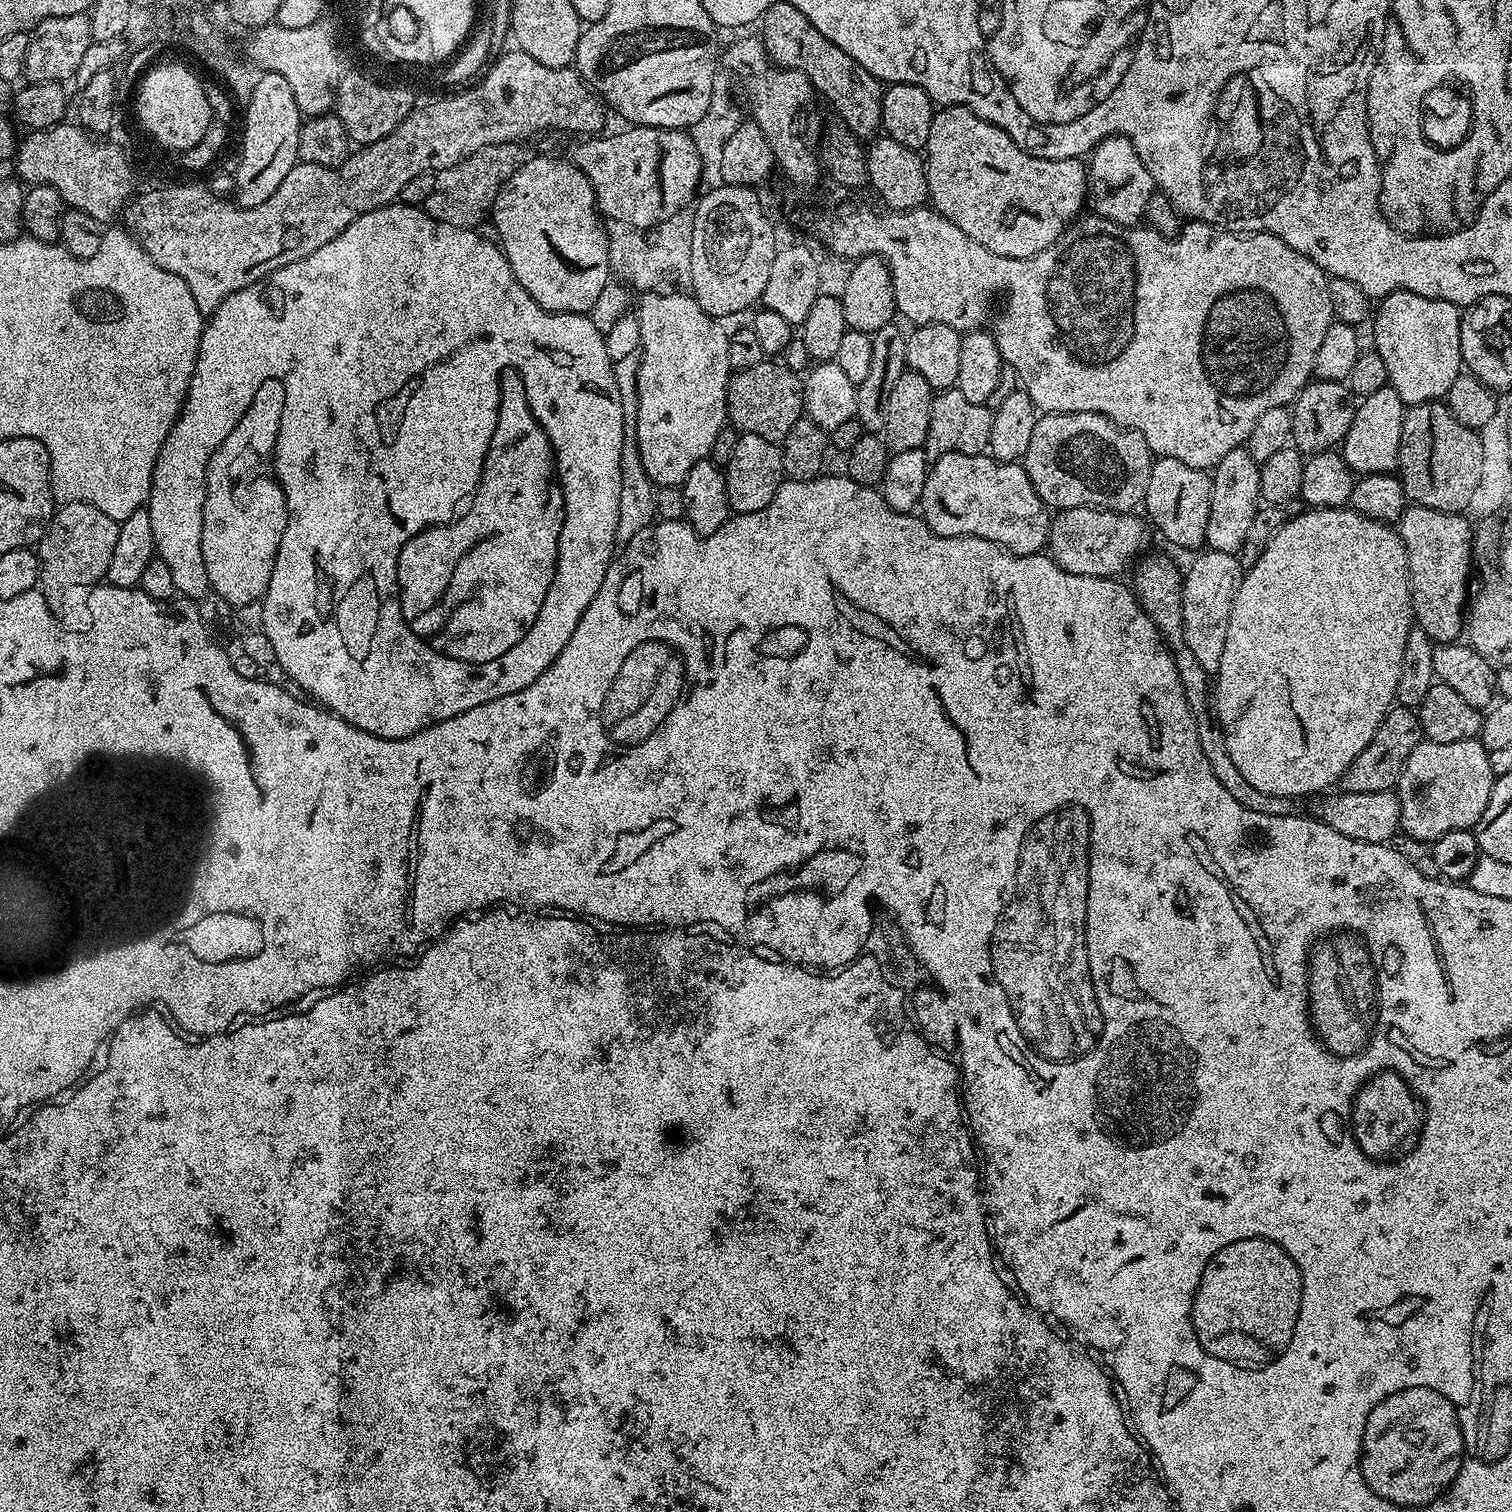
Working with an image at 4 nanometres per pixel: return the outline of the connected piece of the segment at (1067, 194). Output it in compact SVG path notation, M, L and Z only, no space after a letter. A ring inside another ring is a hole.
M949 104L941 107L933 115L932 121L930 122L930 138L926 145L926 167L928 176L928 200L930 201L931 207L935 208L937 212L941 212L950 222L954 222L954 226L958 226L958 230L962 230L962 234L966 234L971 240L978 242L978 246L986 246L986 250L990 250L994 254L1005 256L1006 258L1022 258L1025 260L1049 248L1062 235L1065 227L1073 223L1085 211L1086 197L1090 192L1088 170L1079 159L1047 160L1046 158L1031 156L1030 153L1023 152L1013 142L1010 134L1006 134L1001 128L994 126L988 120L982 119L981 116L974 114L966 106L962 106L961 104Z

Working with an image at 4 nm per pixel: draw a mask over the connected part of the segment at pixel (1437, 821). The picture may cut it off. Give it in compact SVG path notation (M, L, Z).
M1427 738L1421 739L1414 754L1406 758L1406 766L1394 789L1396 797L1400 799L1400 827L1403 835L1431 842L1454 830L1475 829L1476 823L1482 818L1482 810L1486 810L1486 802L1490 802L1494 775L1488 755L1479 739L1462 742L1434 742Z

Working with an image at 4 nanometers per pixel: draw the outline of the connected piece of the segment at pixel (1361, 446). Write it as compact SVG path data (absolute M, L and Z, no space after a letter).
M1386 386L1374 394L1363 397L1356 405L1354 422L1342 441L1344 461L1352 467L1353 473L1397 471L1400 462L1400 443L1402 442L1402 422L1406 406L1396 391Z

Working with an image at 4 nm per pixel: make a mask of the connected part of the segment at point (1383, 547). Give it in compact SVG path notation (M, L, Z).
M1347 506L1308 508L1303 511L1297 516L1295 513L1286 521L1282 530L1270 538L1258 562L1254 562L1254 566L1245 571L1244 580L1238 586L1238 594L1230 610L1230 626L1226 626L1222 662L1214 674L1216 713L1226 734L1226 750L1230 750L1230 759L1234 761L1234 766L1238 766L1242 778L1250 782L1250 786L1262 790L1262 794L1274 797L1312 798L1343 781L1344 771L1351 766L1354 758L1358 758L1358 754L1362 754L1362 750L1366 750L1366 746L1370 746L1370 738L1374 738L1378 726L1396 704L1398 678L1402 676L1402 662L1406 654L1406 638L1414 626L1406 546L1399 531L1393 525L1366 518Z

